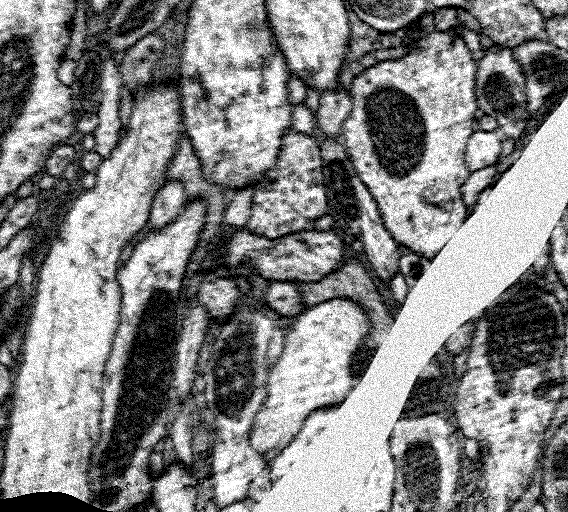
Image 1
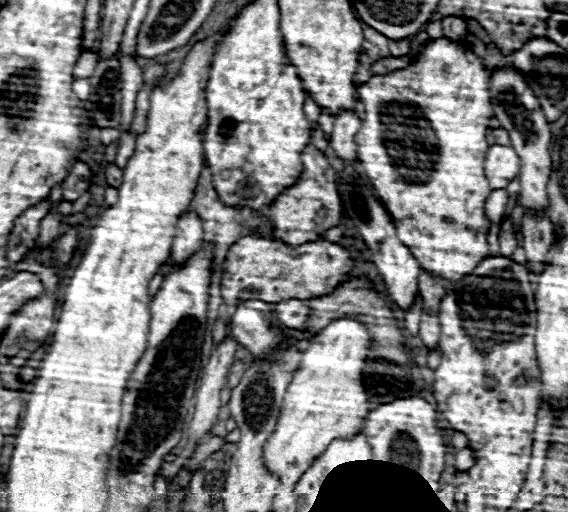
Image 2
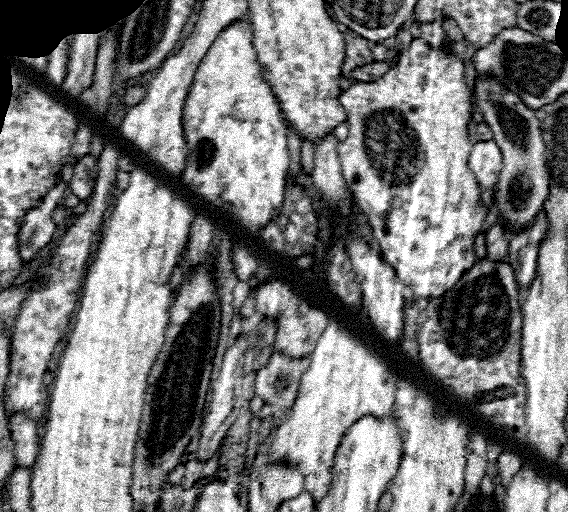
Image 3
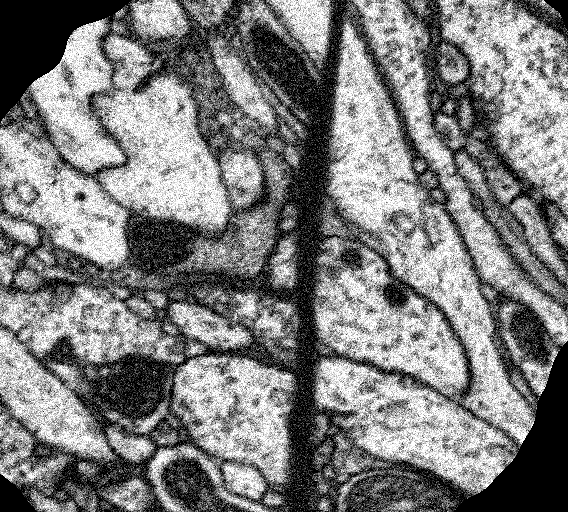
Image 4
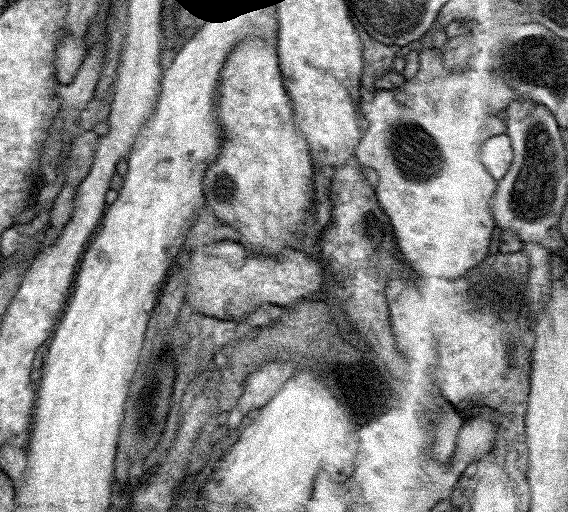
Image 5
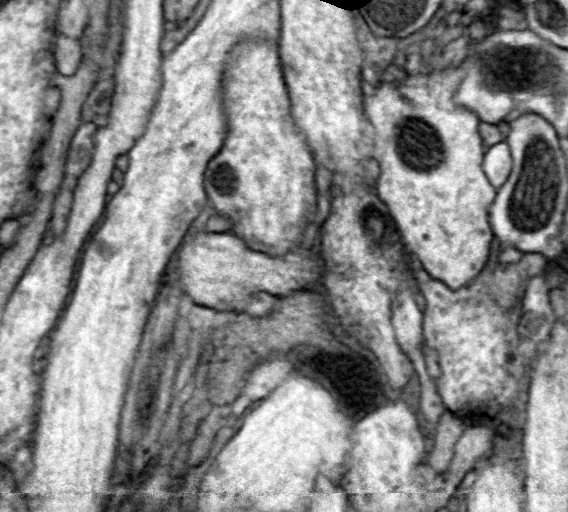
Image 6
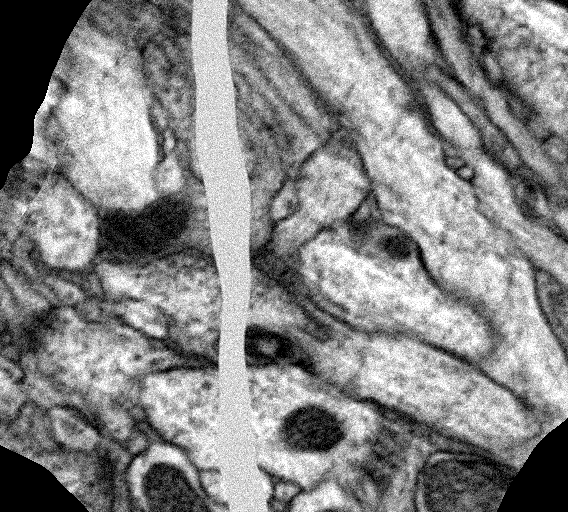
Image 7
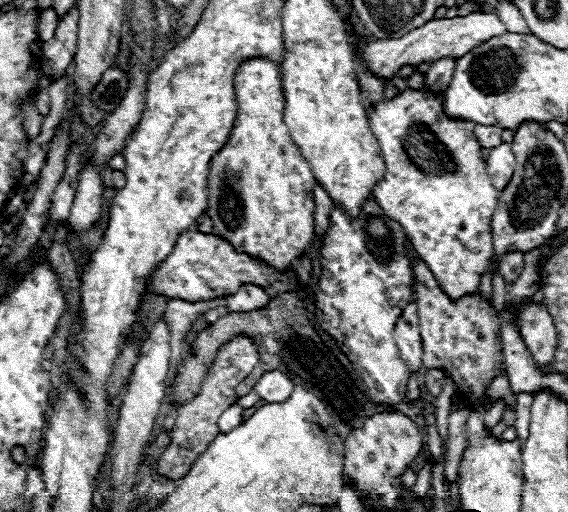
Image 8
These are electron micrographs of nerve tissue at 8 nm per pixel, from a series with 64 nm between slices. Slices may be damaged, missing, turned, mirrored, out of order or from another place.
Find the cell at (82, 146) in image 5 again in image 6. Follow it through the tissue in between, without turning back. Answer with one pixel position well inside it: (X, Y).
(79, 156)

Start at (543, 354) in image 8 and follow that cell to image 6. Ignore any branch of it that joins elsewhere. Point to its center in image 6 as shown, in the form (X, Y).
(537, 323)

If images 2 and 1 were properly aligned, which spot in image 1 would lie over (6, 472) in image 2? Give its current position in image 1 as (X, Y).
(0, 467)

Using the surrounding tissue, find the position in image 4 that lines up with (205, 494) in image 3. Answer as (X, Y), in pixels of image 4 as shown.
(184, 24)

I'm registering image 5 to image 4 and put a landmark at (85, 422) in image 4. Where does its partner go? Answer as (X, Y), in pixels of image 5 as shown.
(548, 305)

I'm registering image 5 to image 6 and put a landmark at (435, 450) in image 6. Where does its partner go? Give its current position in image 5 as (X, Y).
(435, 441)

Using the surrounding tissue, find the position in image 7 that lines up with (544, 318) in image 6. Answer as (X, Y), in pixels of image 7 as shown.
(69, 437)

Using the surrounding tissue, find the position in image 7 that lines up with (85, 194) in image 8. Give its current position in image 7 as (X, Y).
(460, 126)

